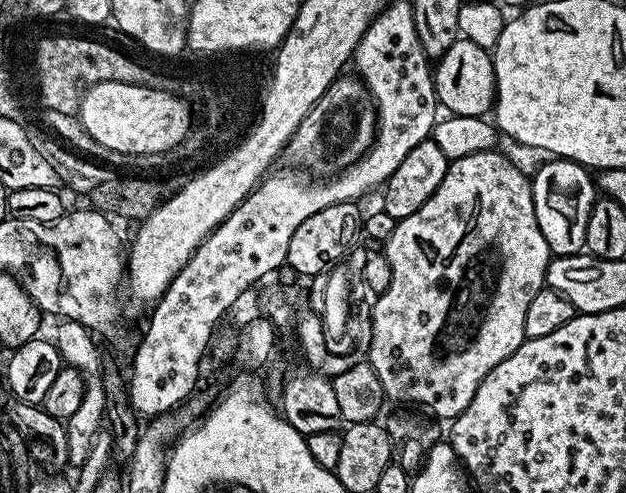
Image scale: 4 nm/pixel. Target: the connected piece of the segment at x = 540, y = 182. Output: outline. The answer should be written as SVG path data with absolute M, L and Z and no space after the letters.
M556 158L547 161L531 178L537 224L552 255L578 254L586 244L586 228L597 197L597 186L592 173L579 162Z

